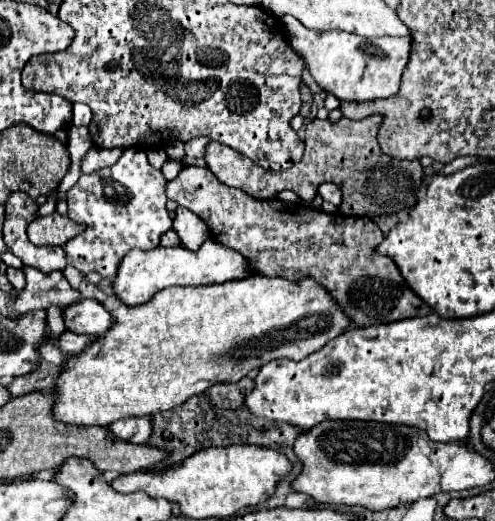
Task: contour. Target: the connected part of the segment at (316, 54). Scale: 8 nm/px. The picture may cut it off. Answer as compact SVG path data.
M283 16L287 40L295 54L299 54L311 72L313 80L325 90L337 96L341 102L363 102L375 98L389 98L399 92L403 66L411 52L411 38L363 38L351 32L315 32L307 30L291 16Z

